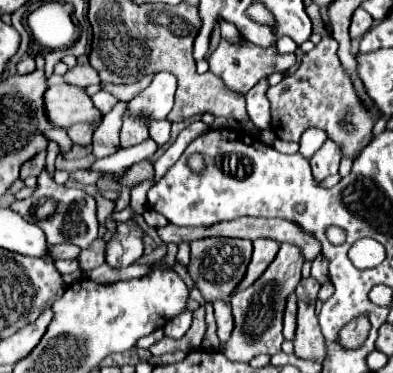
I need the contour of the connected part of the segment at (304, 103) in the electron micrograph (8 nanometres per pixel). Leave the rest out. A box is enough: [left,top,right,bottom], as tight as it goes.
[268,36,376,156]

